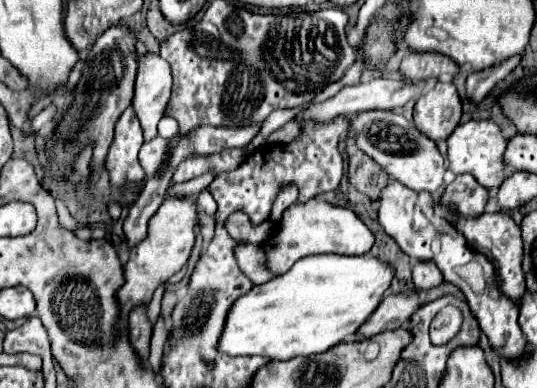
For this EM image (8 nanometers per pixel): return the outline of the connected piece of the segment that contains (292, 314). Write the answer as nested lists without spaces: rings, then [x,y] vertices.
[[[314,255],[304,257],[292,265],[290,271],[270,279],[268,283],[254,285],[246,295],[238,297],[228,315],[218,339],[216,349],[228,355],[260,355],[266,359],[286,361],[298,355],[318,355],[328,351],[332,345],[342,343],[348,335],[352,335],[376,309],[382,295],[390,287],[394,271],[388,263],[380,263],[378,259],[360,255],[360,257],[344,257],[344,255]]]

